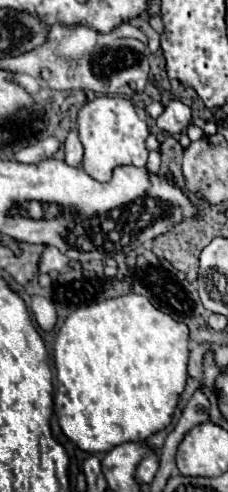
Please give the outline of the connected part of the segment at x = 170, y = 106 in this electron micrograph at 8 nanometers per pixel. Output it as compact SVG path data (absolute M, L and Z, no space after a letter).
M171 100L165 104L163 114L157 118L157 126L167 134L181 134L189 126L191 110L181 100Z

